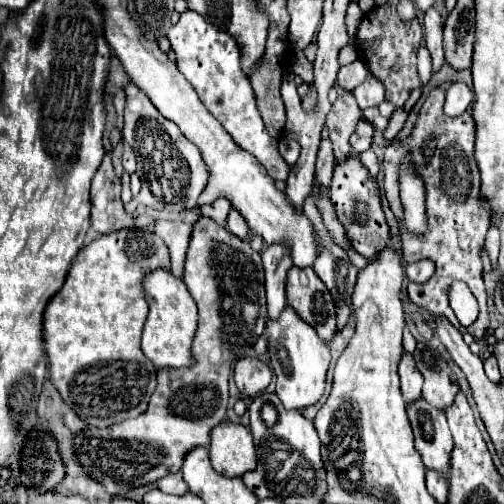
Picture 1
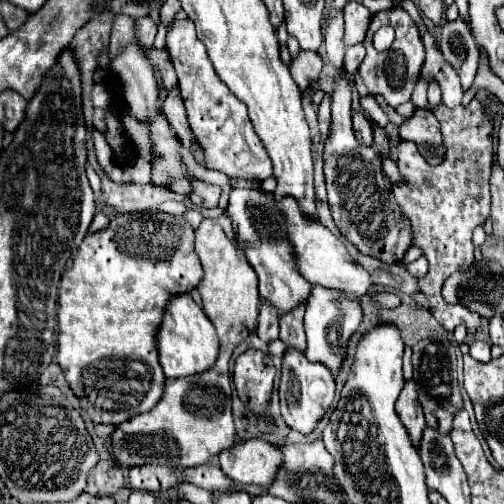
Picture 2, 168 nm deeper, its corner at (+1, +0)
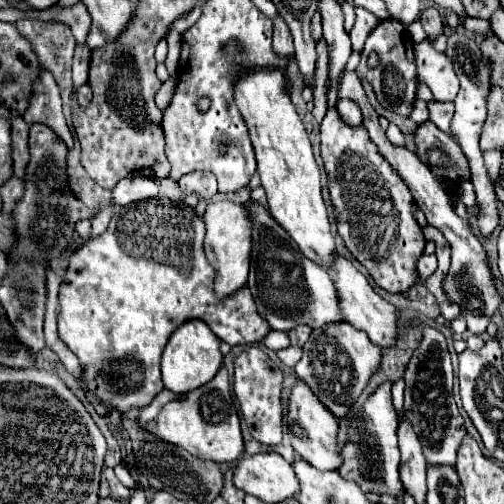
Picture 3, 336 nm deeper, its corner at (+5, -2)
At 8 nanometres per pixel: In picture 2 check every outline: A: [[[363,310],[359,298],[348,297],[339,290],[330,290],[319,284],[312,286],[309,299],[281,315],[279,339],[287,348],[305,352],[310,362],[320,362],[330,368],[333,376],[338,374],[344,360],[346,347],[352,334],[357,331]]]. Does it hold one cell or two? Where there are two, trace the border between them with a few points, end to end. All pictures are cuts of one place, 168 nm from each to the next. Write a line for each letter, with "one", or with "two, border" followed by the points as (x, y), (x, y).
A: two, border (306, 301), (303, 318), (306, 337), (305, 351)

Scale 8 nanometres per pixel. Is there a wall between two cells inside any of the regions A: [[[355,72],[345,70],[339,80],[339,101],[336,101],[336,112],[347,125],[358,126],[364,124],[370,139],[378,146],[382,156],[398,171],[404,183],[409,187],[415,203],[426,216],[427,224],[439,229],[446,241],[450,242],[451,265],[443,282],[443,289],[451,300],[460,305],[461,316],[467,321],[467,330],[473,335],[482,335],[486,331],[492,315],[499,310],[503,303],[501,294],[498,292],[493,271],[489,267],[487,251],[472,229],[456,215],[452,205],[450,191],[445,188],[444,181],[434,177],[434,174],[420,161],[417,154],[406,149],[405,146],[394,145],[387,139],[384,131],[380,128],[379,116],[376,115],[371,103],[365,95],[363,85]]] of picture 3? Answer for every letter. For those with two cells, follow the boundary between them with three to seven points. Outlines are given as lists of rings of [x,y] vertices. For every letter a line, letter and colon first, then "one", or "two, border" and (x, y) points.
A: two, border (339, 98), (351, 99), (358, 106), (363, 123)

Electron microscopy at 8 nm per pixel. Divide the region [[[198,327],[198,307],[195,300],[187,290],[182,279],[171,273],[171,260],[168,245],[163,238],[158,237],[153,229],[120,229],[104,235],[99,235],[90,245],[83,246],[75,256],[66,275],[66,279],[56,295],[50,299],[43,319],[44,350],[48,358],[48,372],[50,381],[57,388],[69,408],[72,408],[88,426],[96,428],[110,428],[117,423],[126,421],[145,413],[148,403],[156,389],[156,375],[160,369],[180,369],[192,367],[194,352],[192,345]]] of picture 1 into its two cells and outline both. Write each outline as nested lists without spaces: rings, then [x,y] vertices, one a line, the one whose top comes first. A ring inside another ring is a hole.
[[[120,229],[104,235],[99,235],[90,245],[83,246],[75,256],[72,265],[66,275],[66,279],[56,295],[50,299],[43,319],[43,342],[44,350],[48,358],[48,372],[50,381],[57,388],[69,408],[72,408],[81,419],[85,420],[88,426],[96,428],[110,428],[117,423],[126,421],[145,413],[148,409],[148,403],[156,389],[158,373],[157,367],[152,361],[144,355],[141,350],[142,333],[147,320],[149,306],[147,304],[146,295],[144,292],[143,282],[152,271],[158,269],[171,270],[171,260],[168,245],[165,244],[163,238],[158,237],[153,229]]]
[[[165,269],[152,271],[146,276],[143,285],[149,312],[142,333],[141,350],[143,350],[144,355],[152,361],[153,365],[155,365],[158,370],[192,367],[192,364],[194,364],[192,345],[198,327],[198,307],[191,293],[187,290],[187,286],[182,279],[175,277],[173,273],[171,273],[171,270]]]

